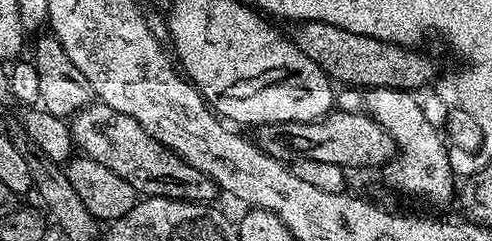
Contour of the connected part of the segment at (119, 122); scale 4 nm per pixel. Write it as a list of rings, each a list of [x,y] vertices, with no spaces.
[[[93,101],[89,107],[84,107],[81,111],[71,116],[70,126],[72,129],[72,141],[78,148],[79,154],[98,161],[99,165],[106,166],[111,172],[116,173],[123,180],[128,181],[136,190],[137,196],[170,198],[207,204],[215,202],[216,195],[219,196],[219,187],[216,186],[216,183],[212,179],[206,177],[201,170],[194,169],[184,159],[174,154],[170,148],[160,144],[134,117],[120,113],[117,109],[112,109],[110,105]]]

